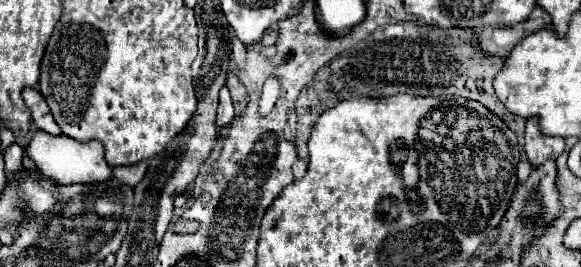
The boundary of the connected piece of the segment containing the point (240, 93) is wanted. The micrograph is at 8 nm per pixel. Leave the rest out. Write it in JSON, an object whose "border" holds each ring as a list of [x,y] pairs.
{"border":[[[227,74],[227,88],[229,88],[229,92],[231,92],[231,98],[233,98],[233,106],[235,106],[235,112],[237,114],[241,114],[245,108],[247,108],[247,90],[245,90],[245,86],[239,82],[239,78],[235,76],[235,74]]]}

